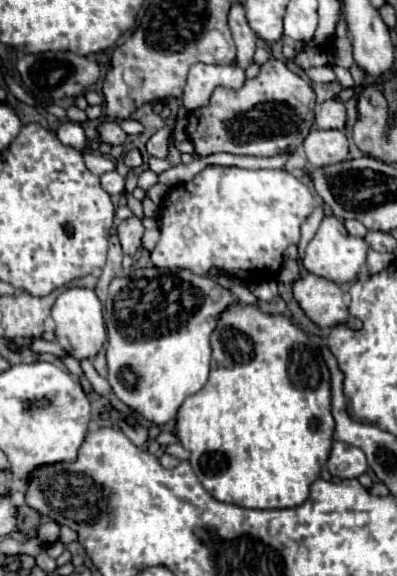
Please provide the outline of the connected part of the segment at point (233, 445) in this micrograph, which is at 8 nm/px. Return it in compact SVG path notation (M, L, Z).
M234 302L220 314L216 328L212 332L210 344L212 344L210 378L200 392L196 392L194 396L188 396L184 400L184 404L180 406L178 416L176 416L176 436L178 436L180 444L186 450L190 450L190 464L192 464L194 474L198 476L202 486L220 502L232 502L232 504L244 506L244 508L294 508L294 506L300 506L308 498L310 484L318 478L320 468L326 464L326 458L332 448L332 432L334 432L334 418L332 418L332 410L330 410L328 366L322 358L318 340L312 338L306 330L302 330L302 326L286 314L268 314L268 312L260 310L260 306L256 306L256 304Z

